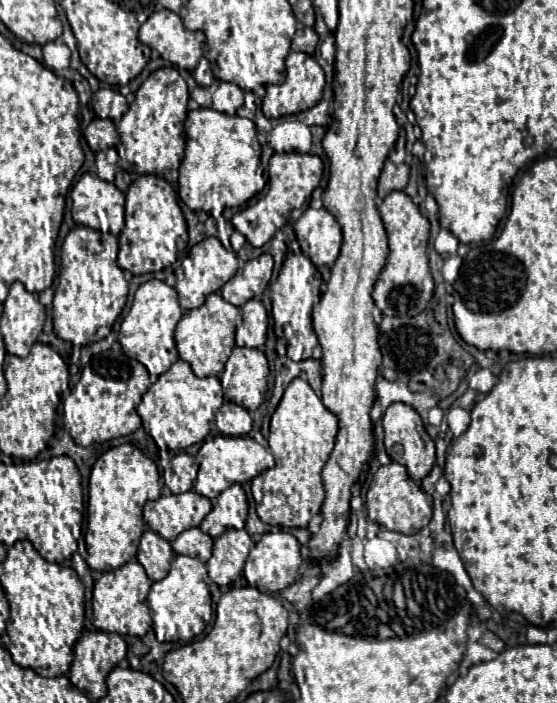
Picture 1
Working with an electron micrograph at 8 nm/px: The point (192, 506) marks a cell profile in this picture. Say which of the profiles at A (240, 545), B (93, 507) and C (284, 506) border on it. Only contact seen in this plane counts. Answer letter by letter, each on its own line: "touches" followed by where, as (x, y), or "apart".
A: apart
B: touches (143, 506)
C: apart

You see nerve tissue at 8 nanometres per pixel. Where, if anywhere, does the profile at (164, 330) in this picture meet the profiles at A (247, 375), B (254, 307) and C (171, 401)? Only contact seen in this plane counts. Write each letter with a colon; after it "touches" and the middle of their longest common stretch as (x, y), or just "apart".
A: apart
B: apart
C: touches (166, 370)

